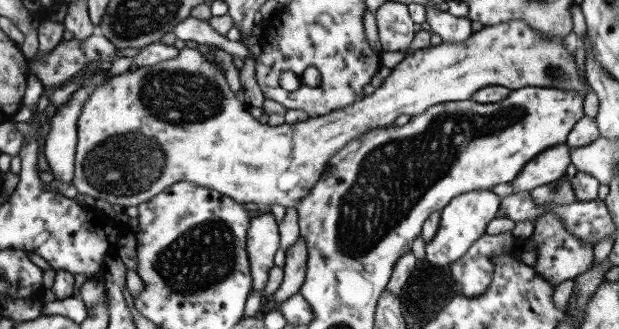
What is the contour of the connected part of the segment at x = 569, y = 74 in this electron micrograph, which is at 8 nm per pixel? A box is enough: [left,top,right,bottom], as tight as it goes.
[71,19,586,209]

